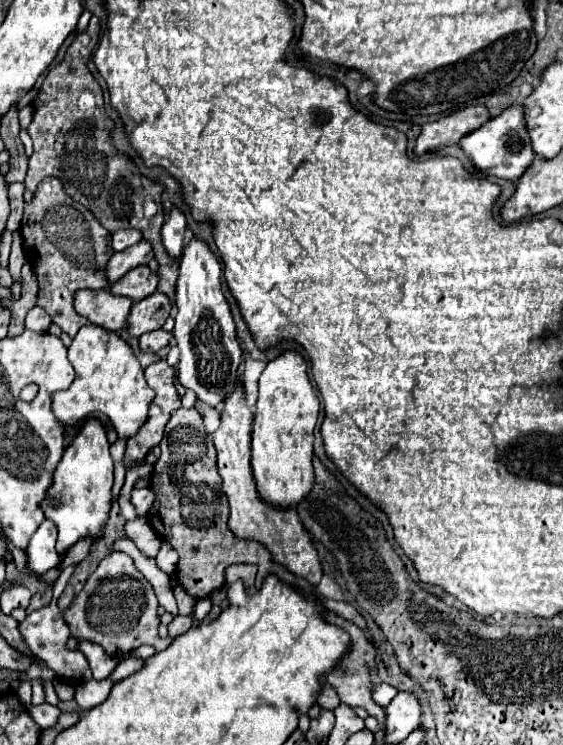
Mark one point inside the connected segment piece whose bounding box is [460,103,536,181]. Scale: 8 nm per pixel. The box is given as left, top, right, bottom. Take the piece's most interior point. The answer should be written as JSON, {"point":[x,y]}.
{"point":[502,147]}

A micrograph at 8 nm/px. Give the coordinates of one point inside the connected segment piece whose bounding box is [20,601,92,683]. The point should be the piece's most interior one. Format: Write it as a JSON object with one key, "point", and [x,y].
{"point":[44,631]}

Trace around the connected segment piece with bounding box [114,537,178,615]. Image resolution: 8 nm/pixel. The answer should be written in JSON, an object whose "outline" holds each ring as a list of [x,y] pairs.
{"outline":[[[128,537],[118,539],[118,541],[114,543],[114,547],[122,549],[122,551],[126,551],[126,553],[130,553],[130,555],[134,557],[136,567],[138,567],[138,569],[148,577],[148,581],[152,583],[160,605],[162,605],[166,611],[170,611],[172,615],[178,615],[176,599],[174,599],[174,595],[172,595],[172,589],[170,589],[170,579],[168,579],[168,575],[156,565],[156,561],[154,561],[154,559],[146,559],[146,557],[142,555],[142,551],[138,551],[138,547],[134,547],[134,541],[128,539]]]}

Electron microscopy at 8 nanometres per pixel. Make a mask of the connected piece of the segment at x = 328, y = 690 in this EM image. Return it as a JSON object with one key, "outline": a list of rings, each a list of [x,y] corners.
{"outline":[[[324,683],[322,693],[320,693],[320,697],[318,697],[318,705],[320,705],[320,709],[332,711],[332,709],[334,709],[338,703],[340,703],[340,699],[338,699],[336,689],[334,689],[330,683]]]}

